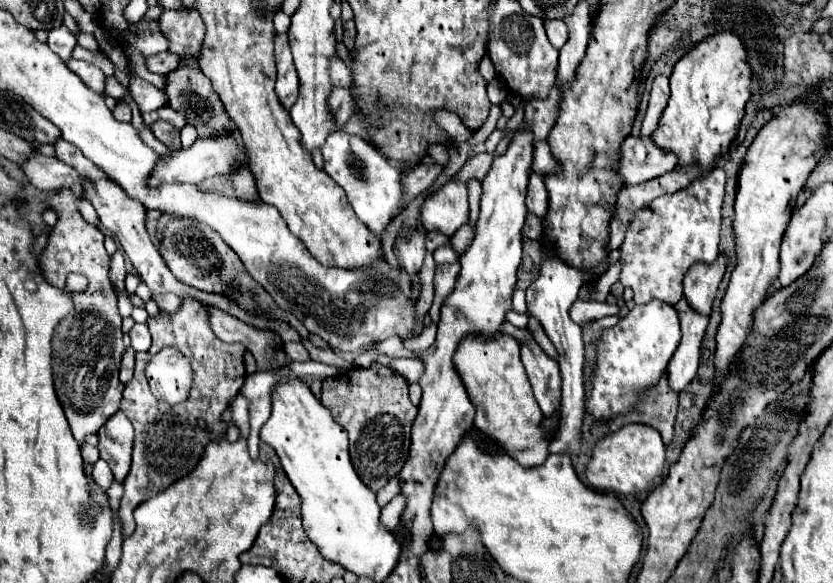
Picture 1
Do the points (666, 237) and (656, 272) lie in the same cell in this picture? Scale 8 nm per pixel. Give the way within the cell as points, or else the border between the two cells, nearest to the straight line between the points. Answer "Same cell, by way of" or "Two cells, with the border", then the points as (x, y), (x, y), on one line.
Same cell, by way of (661, 255)

